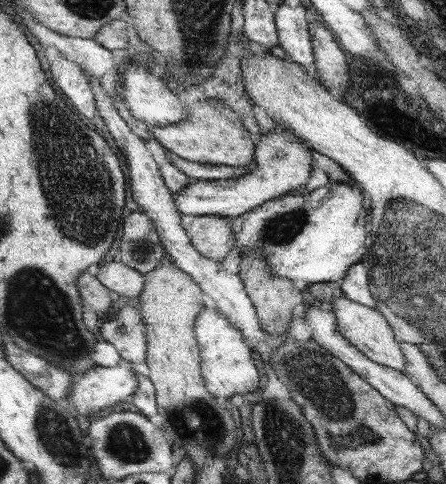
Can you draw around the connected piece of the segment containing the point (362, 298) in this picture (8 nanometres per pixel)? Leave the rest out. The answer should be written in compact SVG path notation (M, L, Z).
M358 263L349 268L348 275L343 279L341 287L348 299L357 301L366 307L377 309L378 301L371 291L370 283L368 268L364 264Z

